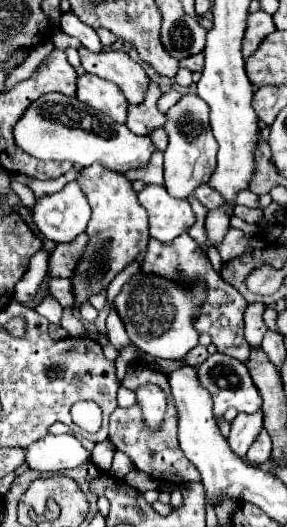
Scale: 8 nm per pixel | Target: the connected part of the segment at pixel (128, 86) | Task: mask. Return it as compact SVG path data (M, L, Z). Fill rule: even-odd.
M80 46L78 54L86 72L114 82L124 92L128 102L142 102L148 86L148 76L144 68L138 62L134 62L124 50L90 52L88 48Z

